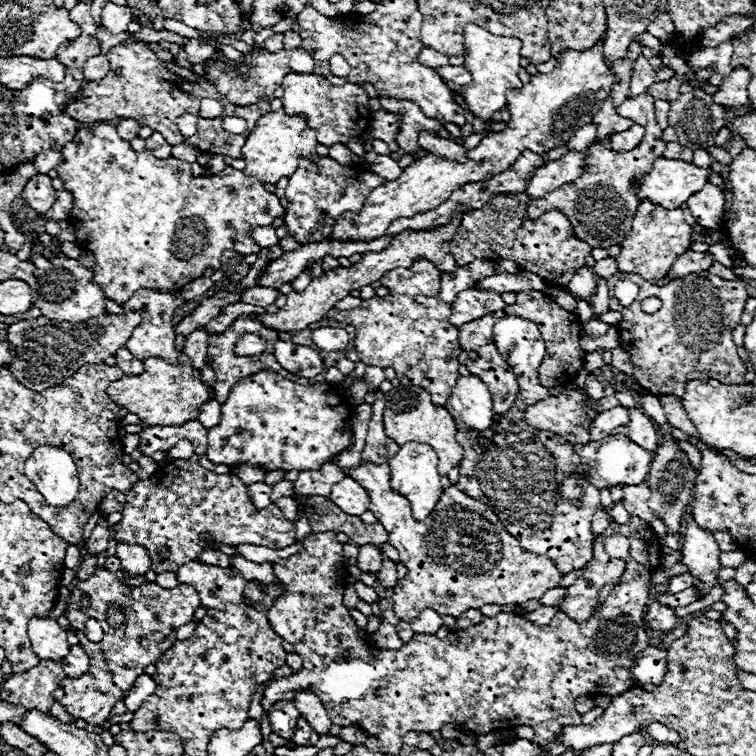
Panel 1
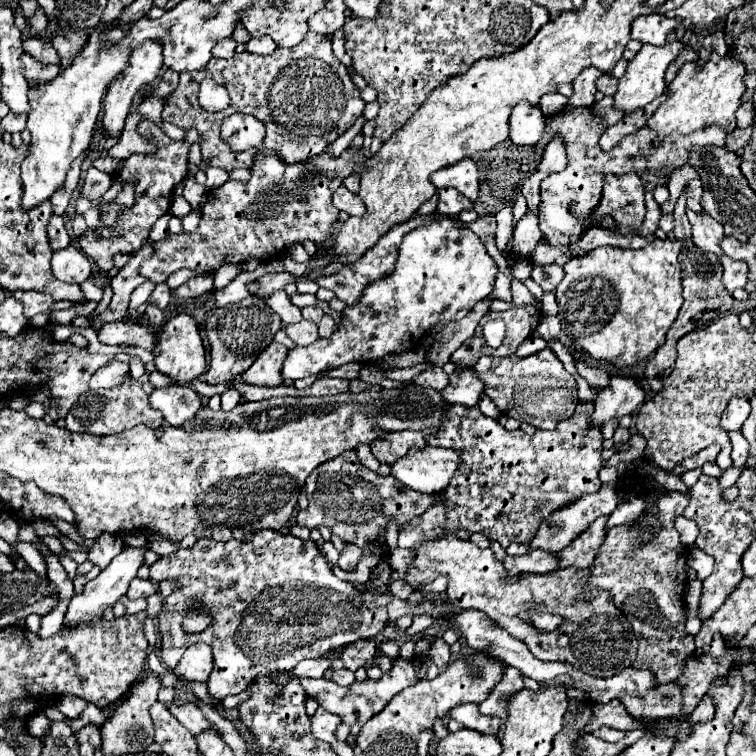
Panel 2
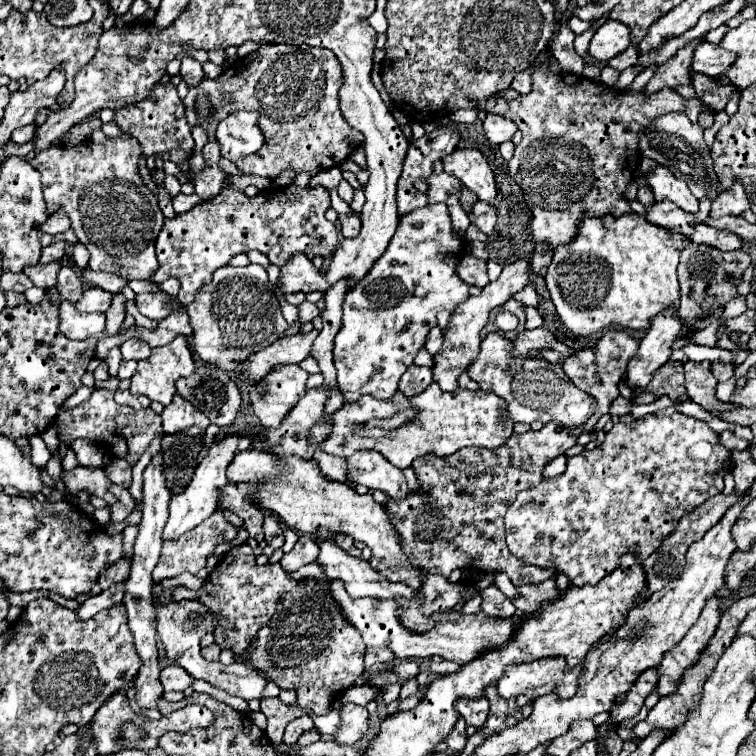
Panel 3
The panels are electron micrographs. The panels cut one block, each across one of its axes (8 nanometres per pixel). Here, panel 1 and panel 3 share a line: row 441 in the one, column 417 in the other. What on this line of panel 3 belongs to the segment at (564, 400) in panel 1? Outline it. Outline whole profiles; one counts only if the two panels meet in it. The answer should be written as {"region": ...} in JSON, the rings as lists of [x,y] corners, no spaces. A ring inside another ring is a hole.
{"region":[[[248,448],[238,452],[228,466],[228,480],[262,482],[260,490],[256,492],[256,502],[262,508],[276,512],[288,528],[296,528],[302,534],[310,534],[322,540],[336,534],[348,534],[354,540],[362,540],[372,550],[370,564],[376,568],[376,572],[380,572],[380,576],[392,582],[406,582],[416,590],[422,588],[422,576],[426,572],[408,564],[408,558],[400,546],[400,534],[388,520],[384,506],[374,502],[370,492],[360,496],[352,486],[320,476],[316,460],[304,460],[298,456],[276,458],[270,452]]]}

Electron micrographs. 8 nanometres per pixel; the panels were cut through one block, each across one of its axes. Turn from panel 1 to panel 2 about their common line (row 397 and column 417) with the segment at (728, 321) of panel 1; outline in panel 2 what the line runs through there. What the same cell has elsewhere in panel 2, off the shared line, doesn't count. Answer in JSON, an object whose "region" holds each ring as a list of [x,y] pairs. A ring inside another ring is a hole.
{"region":[[[396,658],[394,662],[392,662],[392,668],[380,678],[380,680],[370,680],[370,678],[366,678],[366,680],[362,680],[362,682],[352,682],[350,686],[338,686],[336,682],[332,682],[332,680],[324,680],[324,678],[320,678],[320,680],[310,680],[310,678],[300,678],[300,684],[302,684],[302,688],[306,690],[306,694],[310,696],[310,698],[318,698],[318,704],[322,706],[322,708],[326,708],[326,710],[330,710],[332,714],[338,714],[340,718],[342,718],[342,722],[346,722],[350,728],[352,728],[352,738],[356,740],[358,738],[358,732],[360,732],[360,728],[374,716],[374,714],[378,714],[400,690],[404,690],[404,688],[408,688],[408,686],[412,686],[412,684],[416,684],[420,678],[418,678],[418,674],[416,674],[416,670],[414,670],[414,660],[416,658],[412,658],[412,660],[402,660],[402,658]]]}

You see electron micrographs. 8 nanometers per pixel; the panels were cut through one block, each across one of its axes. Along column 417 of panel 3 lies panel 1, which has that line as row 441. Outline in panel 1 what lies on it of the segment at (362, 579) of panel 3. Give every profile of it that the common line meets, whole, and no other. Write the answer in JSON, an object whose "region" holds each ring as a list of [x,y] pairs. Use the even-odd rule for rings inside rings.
{"region":[[[616,406],[612,410],[606,410],[606,412],[600,412],[590,428],[588,428],[588,434],[590,434],[590,440],[596,442],[596,440],[602,440],[606,436],[610,436],[610,432],[618,426],[626,426],[628,424],[628,408],[624,406]]]}

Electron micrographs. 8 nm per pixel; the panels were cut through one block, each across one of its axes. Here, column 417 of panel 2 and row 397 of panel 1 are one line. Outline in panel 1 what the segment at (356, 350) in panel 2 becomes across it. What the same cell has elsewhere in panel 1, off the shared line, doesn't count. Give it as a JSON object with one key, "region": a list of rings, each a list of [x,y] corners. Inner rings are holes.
{"region":[[[258,372],[234,384],[228,400],[222,404],[222,420],[218,426],[210,428],[208,432],[208,450],[206,456],[214,466],[258,466],[264,472],[272,470],[316,470],[330,462],[334,456],[346,452],[352,440],[352,420],[350,420],[350,402],[346,396],[338,394],[334,384],[318,382],[318,384],[296,384],[288,382],[280,374],[274,372]]]}

